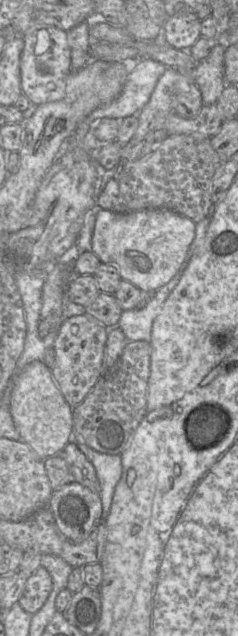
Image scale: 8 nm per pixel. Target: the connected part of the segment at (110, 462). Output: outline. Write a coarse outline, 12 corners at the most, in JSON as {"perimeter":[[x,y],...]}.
{"perimeter":[[78,446],[95,468],[100,484],[101,518],[107,519],[122,474],[120,454]]}

